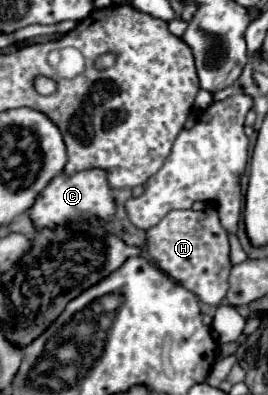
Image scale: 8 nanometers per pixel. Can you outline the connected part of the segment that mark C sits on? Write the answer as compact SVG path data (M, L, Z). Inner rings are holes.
M90 169L90 171L80 171L74 175L58 175L50 181L50 185L38 195L36 203L30 209L30 217L34 225L40 227L50 227L54 229L56 225L66 225L68 221L78 221L86 219L88 215L98 215L106 223L114 217L114 199L110 195L110 185L106 181L106 173L100 169Z

